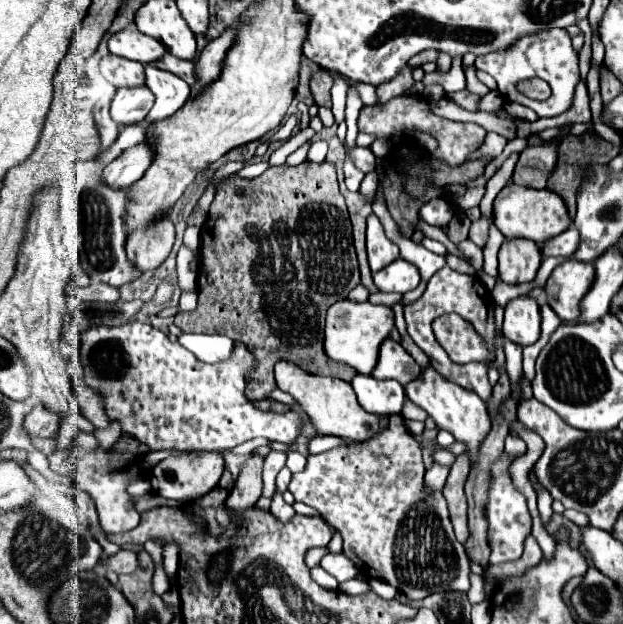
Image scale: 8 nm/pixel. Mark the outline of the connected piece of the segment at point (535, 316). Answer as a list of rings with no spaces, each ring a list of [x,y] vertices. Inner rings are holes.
[[[515,298],[505,308],[503,336],[519,346],[535,344],[541,330],[541,312],[533,298]]]

